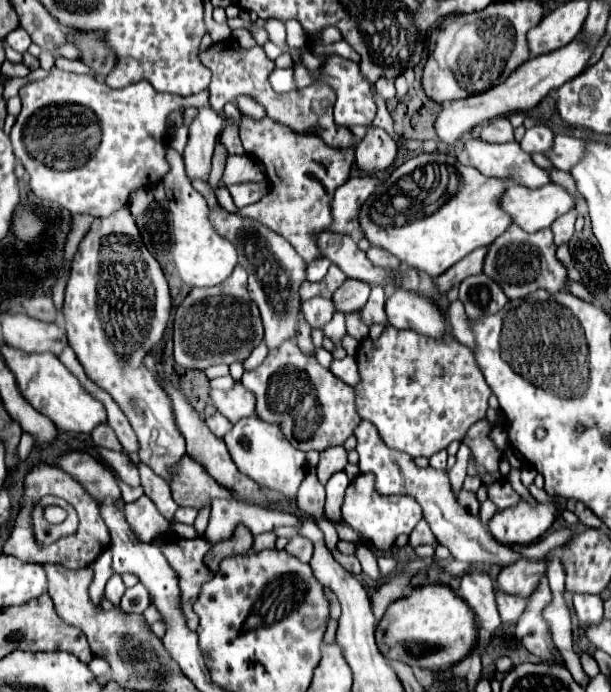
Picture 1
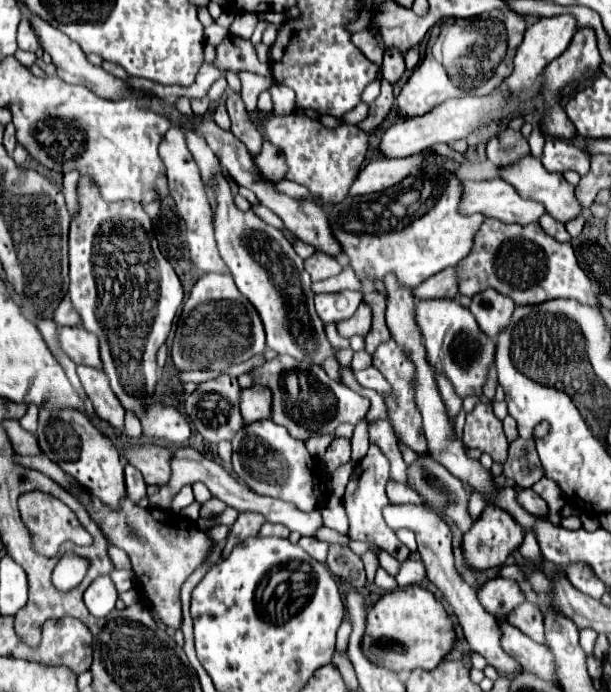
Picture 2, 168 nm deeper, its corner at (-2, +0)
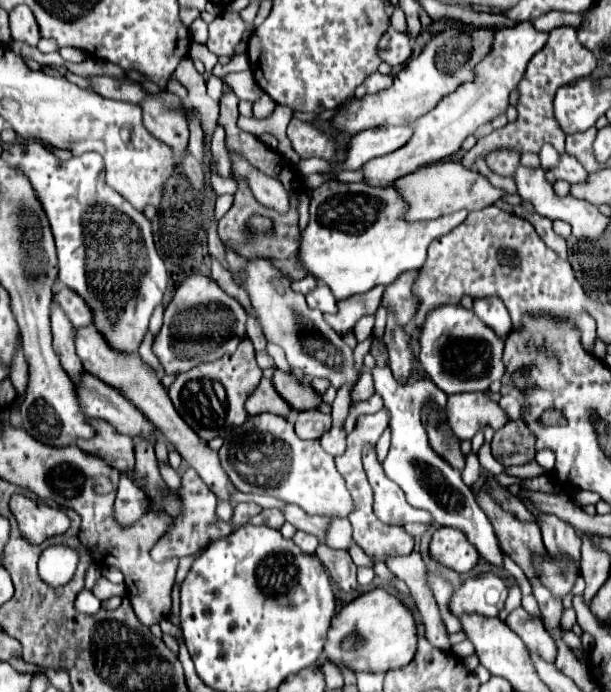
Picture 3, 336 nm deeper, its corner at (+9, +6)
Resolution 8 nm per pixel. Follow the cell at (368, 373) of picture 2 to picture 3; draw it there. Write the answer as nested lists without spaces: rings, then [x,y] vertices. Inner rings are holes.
[[[376,367],[376,369],[372,369],[372,375],[374,375],[376,393],[382,395],[384,405],[390,409],[392,445],[384,459],[386,475],[402,487],[406,501],[410,505],[426,509],[436,519],[436,523],[462,531],[468,537],[468,541],[476,547],[482,561],[496,565],[496,567],[504,567],[504,555],[502,555],[498,539],[492,531],[492,523],[488,523],[488,517],[484,515],[484,511],[480,511],[478,503],[474,501],[472,491],[464,485],[460,471],[452,469],[440,455],[436,455],[432,451],[432,447],[428,443],[428,435],[420,421],[420,405],[426,399],[428,401],[436,399],[444,407],[448,395],[444,395],[444,391],[436,389],[434,383],[422,373],[412,375],[412,379],[408,381],[406,387],[396,383],[390,367]]]

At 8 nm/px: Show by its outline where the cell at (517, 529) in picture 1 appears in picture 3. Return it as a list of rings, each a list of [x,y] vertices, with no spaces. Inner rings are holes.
[[[448,527],[434,531],[428,551],[436,563],[454,569],[456,573],[468,573],[478,563],[478,555],[472,543],[468,543],[460,531],[452,531]]]

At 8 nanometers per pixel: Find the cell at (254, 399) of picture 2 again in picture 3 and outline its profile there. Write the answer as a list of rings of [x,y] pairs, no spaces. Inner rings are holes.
[[[262,379],[260,387],[248,397],[246,411],[250,415],[258,415],[258,413],[268,411],[268,413],[278,413],[278,415],[288,417],[292,413],[292,407],[278,395],[278,391],[270,379]]]

